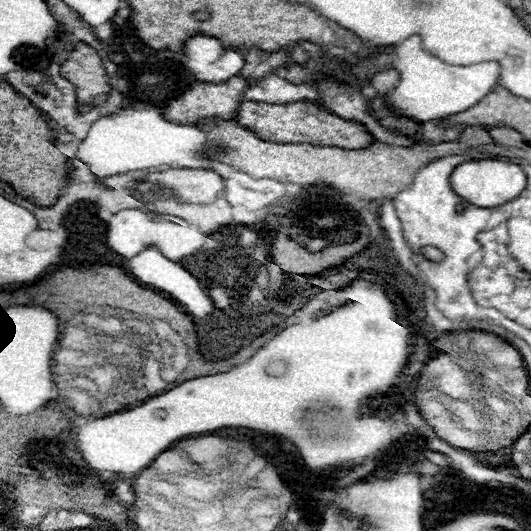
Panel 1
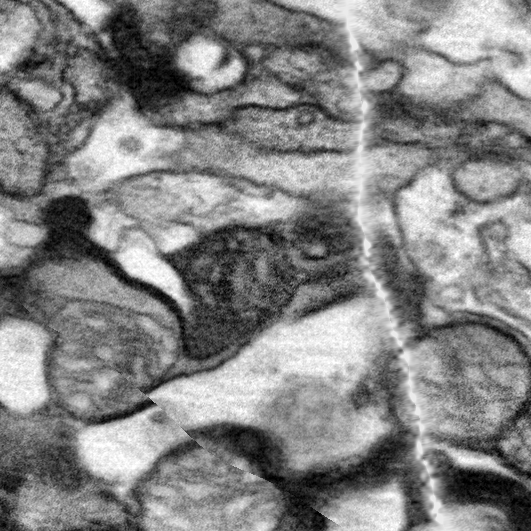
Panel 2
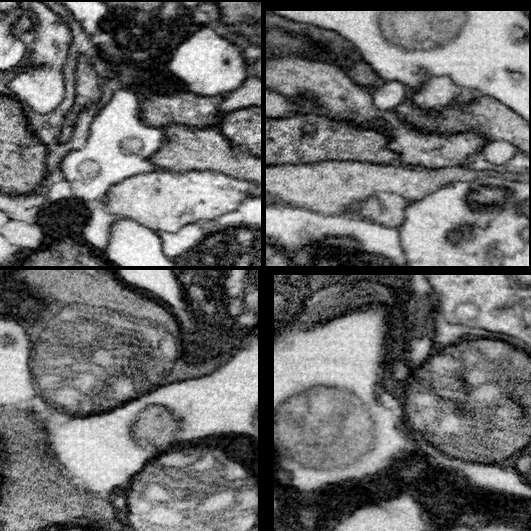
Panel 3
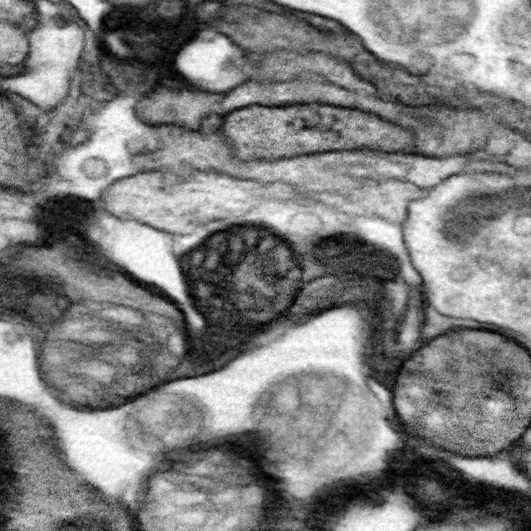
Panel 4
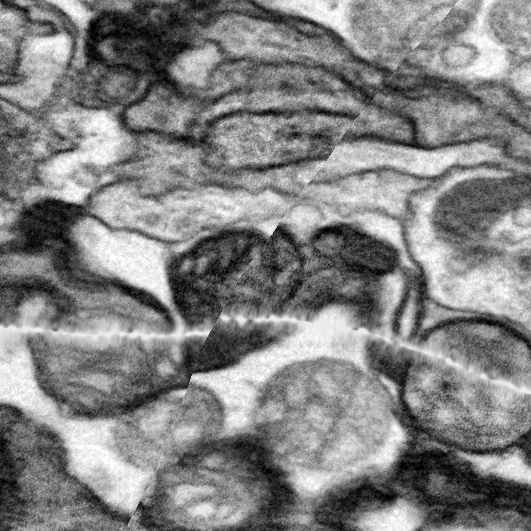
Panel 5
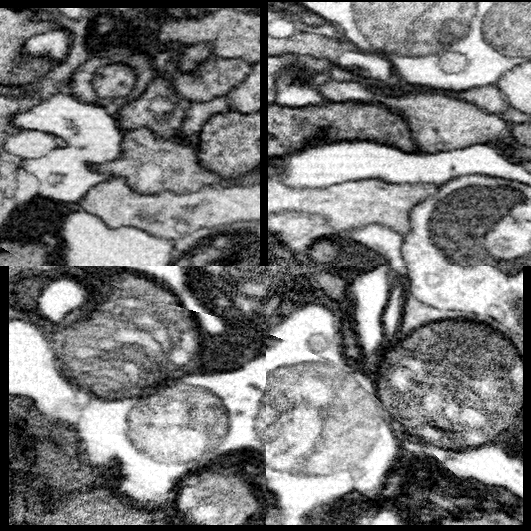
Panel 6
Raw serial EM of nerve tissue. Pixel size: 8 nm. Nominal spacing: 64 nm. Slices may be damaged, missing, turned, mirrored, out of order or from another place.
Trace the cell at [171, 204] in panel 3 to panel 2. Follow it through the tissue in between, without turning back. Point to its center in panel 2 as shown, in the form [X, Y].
[158, 198]

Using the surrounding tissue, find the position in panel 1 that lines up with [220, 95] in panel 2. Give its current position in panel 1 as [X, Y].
[218, 89]

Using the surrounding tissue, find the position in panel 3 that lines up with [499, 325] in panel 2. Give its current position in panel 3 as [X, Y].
[515, 343]

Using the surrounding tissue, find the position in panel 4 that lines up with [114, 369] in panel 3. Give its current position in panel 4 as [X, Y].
[122, 365]

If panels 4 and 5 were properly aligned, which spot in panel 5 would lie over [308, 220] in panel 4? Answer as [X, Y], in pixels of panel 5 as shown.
[308, 211]

